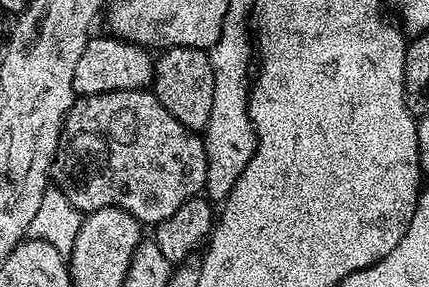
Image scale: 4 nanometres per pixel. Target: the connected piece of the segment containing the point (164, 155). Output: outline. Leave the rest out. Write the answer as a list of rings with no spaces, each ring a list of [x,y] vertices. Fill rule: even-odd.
[[[153,91],[105,92],[77,97],[68,110],[54,155],[52,184],[83,214],[115,207],[132,214],[139,224],[153,226],[176,214],[184,202],[195,199],[205,189],[207,170],[205,139],[176,122],[160,106]]]

